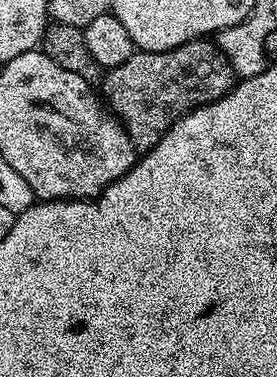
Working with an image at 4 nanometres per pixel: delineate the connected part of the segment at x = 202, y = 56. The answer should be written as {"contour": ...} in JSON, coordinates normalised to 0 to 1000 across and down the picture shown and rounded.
{"contour":[[[726,101],[581,138],[491,133],[469,154],[455,156],[455,164],[386,183],[372,194],[368,255],[404,305],[455,345],[495,406],[516,408],[538,403],[599,358],[614,334],[628,334],[628,324],[643,324],[671,300],[708,286],[765,276],[776,265],[798,265],[838,236],[838,225],[856,220],[856,212],[859,204],[838,188],[838,167],[823,162],[816,143],[801,143],[801,133],[762,103]]]}

